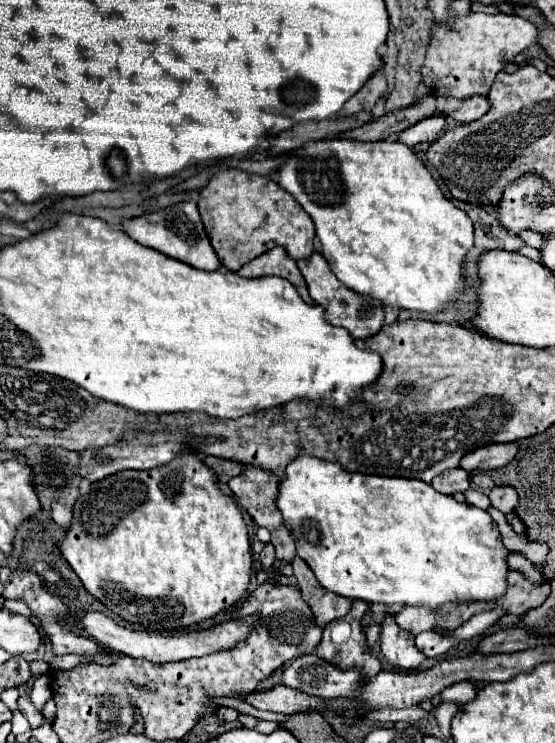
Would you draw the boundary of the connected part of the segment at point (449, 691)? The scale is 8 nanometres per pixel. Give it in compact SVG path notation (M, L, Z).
M458 682L454 686L448 686L442 692L444 700L456 702L456 704L466 704L466 702L474 700L474 696L476 696L476 686L472 682Z

